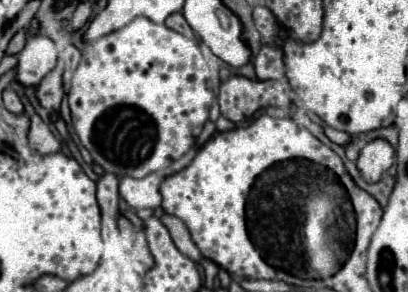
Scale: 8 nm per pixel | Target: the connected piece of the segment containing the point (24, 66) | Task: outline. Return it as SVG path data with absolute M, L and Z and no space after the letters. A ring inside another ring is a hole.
M44 35L32 37L20 51L16 65L16 81L24 87L36 87L36 83L40 83L40 79L56 67L56 61L56 43Z

